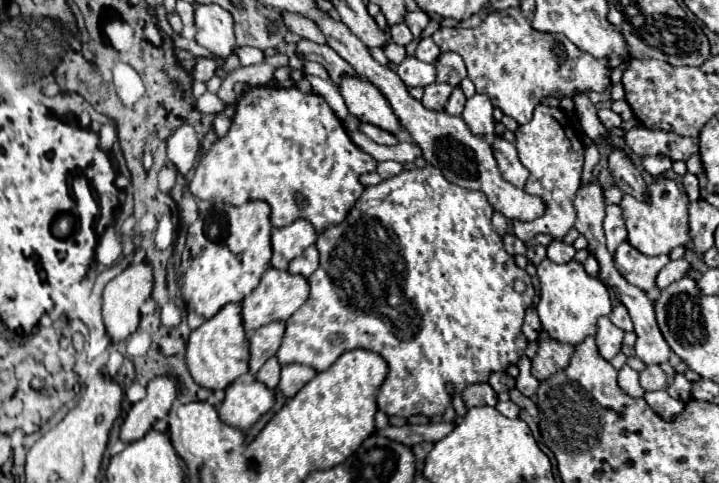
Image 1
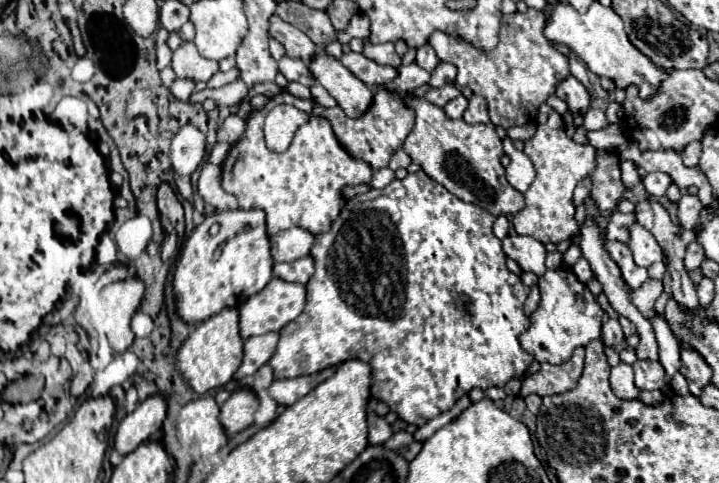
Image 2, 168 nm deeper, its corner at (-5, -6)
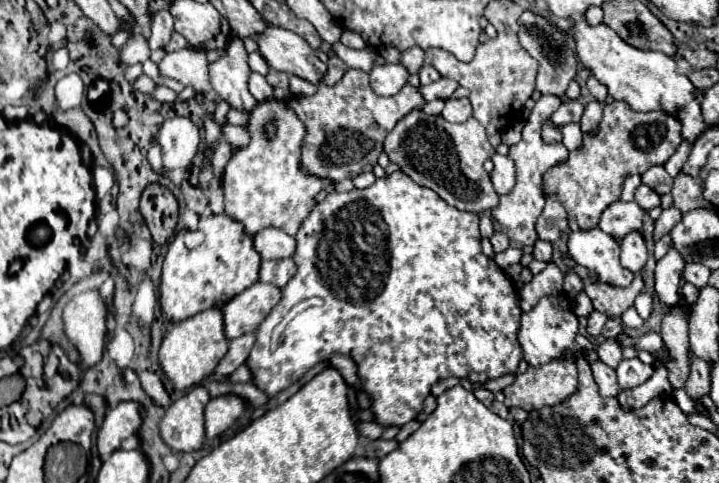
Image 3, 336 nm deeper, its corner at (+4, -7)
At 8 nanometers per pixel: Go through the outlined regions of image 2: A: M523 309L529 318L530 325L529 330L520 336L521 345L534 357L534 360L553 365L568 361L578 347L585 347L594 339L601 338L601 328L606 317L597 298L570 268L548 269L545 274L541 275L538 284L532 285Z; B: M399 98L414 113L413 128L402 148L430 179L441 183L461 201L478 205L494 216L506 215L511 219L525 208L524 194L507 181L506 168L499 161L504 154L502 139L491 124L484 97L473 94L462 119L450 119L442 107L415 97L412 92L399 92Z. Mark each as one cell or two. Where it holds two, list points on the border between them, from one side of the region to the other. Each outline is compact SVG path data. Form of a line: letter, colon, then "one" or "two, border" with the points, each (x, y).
A: two, border (538, 284), (539, 302), (535, 310), (528, 316)
B: two, border (462, 119), (470, 124), (490, 124)

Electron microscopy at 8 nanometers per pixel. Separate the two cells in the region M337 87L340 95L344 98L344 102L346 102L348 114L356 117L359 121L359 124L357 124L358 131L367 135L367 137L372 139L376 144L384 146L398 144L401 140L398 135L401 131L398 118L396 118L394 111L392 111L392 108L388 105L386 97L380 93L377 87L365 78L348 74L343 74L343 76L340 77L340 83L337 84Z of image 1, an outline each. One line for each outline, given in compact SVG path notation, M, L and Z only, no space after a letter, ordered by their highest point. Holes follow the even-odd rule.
M343 74L337 87L346 102L349 115L356 117L361 123L376 125L390 133L400 133L398 118L388 105L386 97L370 81Z
M359 122L359 124L357 124L357 129L364 135L367 135L367 137L372 139L372 141L374 141L376 144L393 146L397 145L401 140L398 134L390 133L385 131L385 129L381 129L380 127L376 127L376 125L369 123Z

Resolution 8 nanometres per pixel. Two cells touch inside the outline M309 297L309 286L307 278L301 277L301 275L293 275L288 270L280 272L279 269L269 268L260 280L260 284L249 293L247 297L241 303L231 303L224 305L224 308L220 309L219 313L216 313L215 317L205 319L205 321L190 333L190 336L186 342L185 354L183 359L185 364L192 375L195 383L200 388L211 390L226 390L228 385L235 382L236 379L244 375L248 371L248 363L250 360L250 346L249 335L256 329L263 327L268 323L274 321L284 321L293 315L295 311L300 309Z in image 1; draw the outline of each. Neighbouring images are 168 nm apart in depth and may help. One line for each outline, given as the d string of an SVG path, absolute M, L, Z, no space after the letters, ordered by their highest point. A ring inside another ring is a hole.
M269 268L260 280L260 284L241 301L241 317L244 330L251 335L256 329L274 321L284 321L300 309L309 297L307 278L293 275L288 270L280 272L279 269Z
M241 303L224 305L215 317L205 321L190 333L186 342L183 359L195 383L200 388L211 390L226 390L228 385L248 371L250 360L249 335L244 330L241 317Z

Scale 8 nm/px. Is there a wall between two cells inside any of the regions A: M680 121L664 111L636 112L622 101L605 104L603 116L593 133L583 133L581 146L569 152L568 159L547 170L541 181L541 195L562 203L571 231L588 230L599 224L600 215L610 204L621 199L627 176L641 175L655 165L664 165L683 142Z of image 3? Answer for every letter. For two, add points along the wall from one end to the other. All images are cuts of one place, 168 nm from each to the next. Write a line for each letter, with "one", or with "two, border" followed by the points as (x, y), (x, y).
A: one

